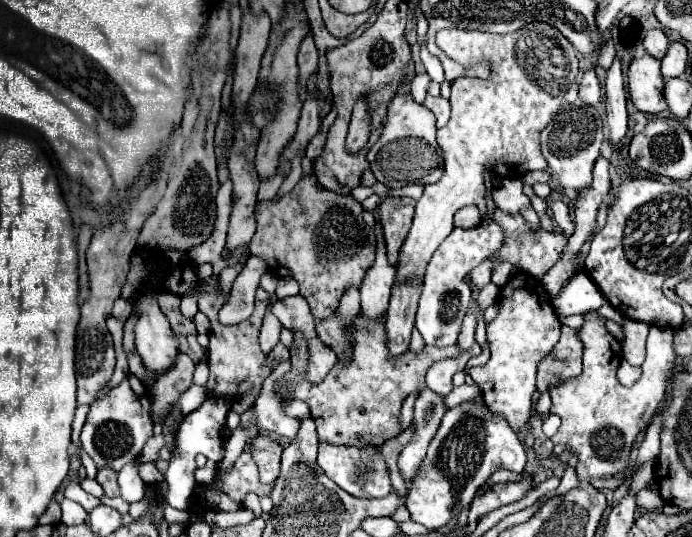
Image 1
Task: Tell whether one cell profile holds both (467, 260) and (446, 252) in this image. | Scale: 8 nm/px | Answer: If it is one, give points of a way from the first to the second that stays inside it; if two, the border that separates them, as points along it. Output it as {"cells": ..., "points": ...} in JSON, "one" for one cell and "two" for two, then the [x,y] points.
{"cells":"one","points":[[460,246]]}

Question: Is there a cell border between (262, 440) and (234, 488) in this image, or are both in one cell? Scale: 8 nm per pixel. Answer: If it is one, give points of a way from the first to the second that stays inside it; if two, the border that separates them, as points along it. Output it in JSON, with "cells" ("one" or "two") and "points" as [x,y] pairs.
{"cells":"two","points":[[249,443],[251,455],[253,456],[254,462],[257,464],[258,467],[260,482],[263,485],[272,486]]}

